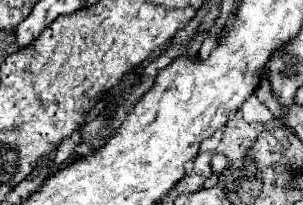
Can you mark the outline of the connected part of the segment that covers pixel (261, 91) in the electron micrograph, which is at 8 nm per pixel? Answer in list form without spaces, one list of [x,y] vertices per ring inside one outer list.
[[[260,76],[260,84],[256,86],[254,94],[256,94],[256,98],[258,98],[262,104],[270,106],[270,110],[274,112],[274,116],[276,116],[276,118],[280,118],[280,120],[282,120],[282,108],[278,106],[278,102],[274,100],[274,96],[270,94],[270,88],[268,88],[268,86],[270,86],[270,84],[268,84],[268,80],[266,80],[264,76]]]

